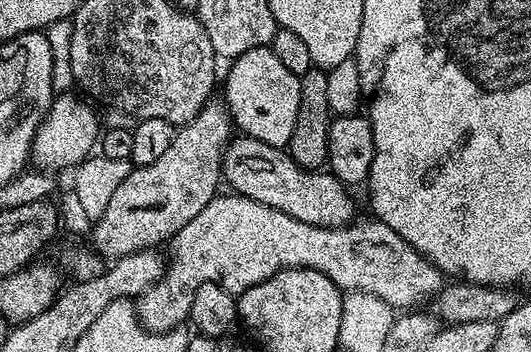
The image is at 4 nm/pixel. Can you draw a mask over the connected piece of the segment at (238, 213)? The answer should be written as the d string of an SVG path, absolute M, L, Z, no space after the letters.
M217 195L207 204L205 211L201 211L169 242L171 261L166 266L163 278L153 287L149 287L137 299L137 312L143 328L151 333L168 333L171 329L178 329L191 316L193 295L197 295L197 287L201 283L218 281L233 294L241 294L249 287L269 279L282 269L312 269L321 271L329 279L333 279L335 286L344 291L357 293L372 293L395 311L411 311L422 303L430 302L431 298L443 288L444 274L425 255L421 255L393 227L381 223L377 219L362 221L356 219L346 227L330 229L317 227L309 223L301 223L301 219L293 219L293 215L285 215L280 209L270 209L265 203L257 203L248 197Z

